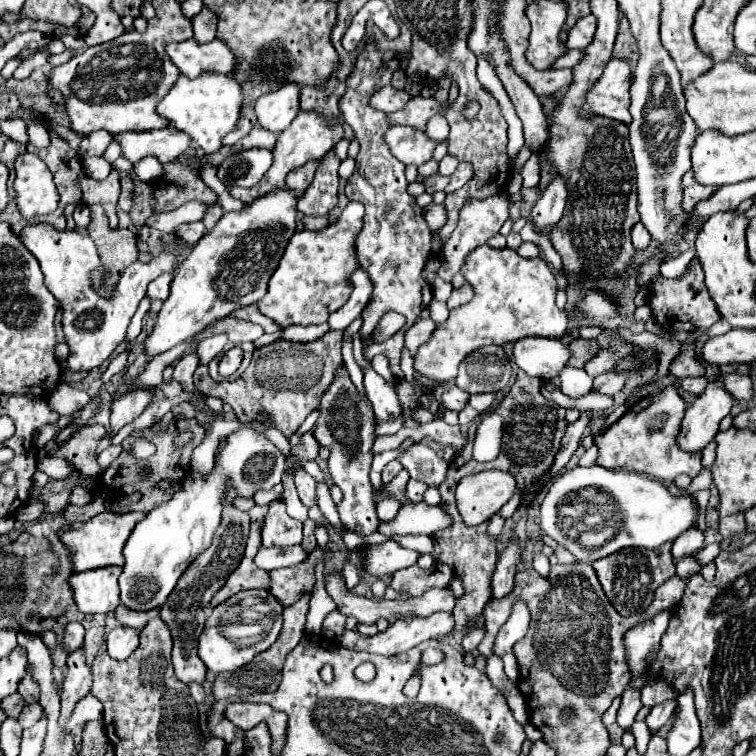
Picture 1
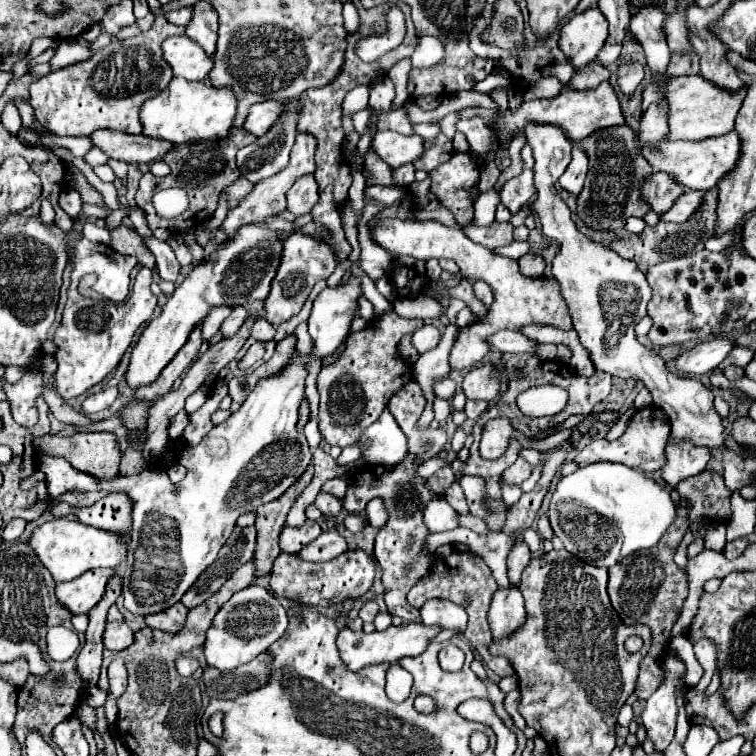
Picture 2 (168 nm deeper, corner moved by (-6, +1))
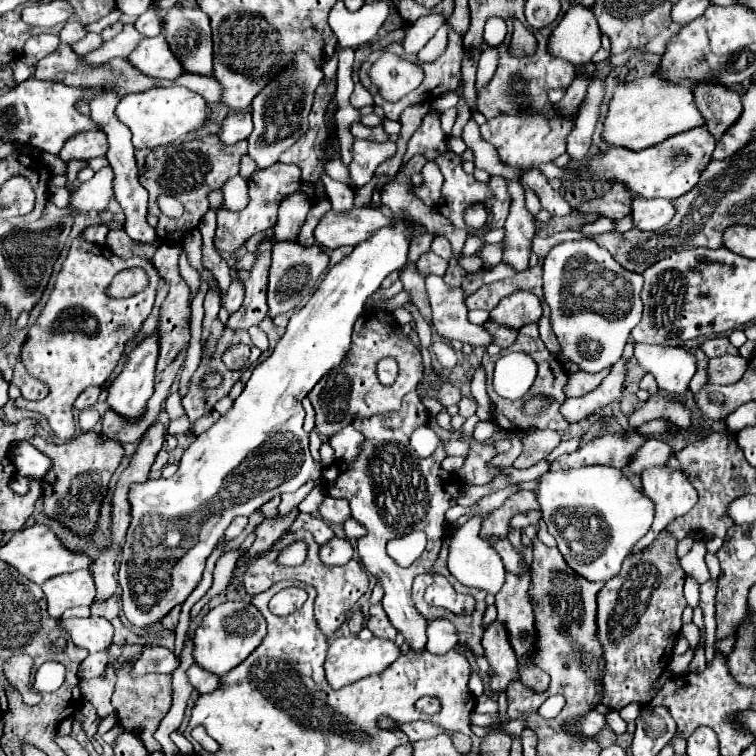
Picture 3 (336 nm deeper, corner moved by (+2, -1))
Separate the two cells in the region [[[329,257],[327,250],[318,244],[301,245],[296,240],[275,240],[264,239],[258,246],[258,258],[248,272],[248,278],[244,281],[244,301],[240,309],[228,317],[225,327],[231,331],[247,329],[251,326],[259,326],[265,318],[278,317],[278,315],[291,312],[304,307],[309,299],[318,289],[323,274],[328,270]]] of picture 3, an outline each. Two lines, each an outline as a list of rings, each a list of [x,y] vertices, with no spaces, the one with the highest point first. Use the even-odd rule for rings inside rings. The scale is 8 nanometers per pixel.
[[[264,239],[258,246],[258,258],[244,281],[244,301],[240,309],[228,317],[225,327],[231,331],[259,326],[268,317],[267,288],[272,242]]]
[[[275,240],[270,253],[267,304],[270,318],[304,307],[318,289],[323,274],[328,270],[327,250],[318,244],[301,245],[296,240]]]

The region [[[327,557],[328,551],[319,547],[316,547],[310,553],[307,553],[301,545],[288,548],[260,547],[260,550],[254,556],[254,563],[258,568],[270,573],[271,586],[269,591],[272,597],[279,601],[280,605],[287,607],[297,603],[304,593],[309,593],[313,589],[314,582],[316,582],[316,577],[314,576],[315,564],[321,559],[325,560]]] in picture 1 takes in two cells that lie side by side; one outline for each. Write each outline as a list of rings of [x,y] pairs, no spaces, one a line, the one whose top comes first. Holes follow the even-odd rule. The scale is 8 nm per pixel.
[[[301,545],[290,546],[288,548],[262,548],[254,556],[254,563],[258,568],[271,572],[281,568],[296,566],[304,559],[308,558],[308,553]]]
[[[316,547],[308,553],[308,558],[296,566],[281,568],[270,572],[271,586],[269,591],[272,597],[283,607],[291,606],[302,598],[303,594],[313,589],[315,564],[328,557],[328,551]]]

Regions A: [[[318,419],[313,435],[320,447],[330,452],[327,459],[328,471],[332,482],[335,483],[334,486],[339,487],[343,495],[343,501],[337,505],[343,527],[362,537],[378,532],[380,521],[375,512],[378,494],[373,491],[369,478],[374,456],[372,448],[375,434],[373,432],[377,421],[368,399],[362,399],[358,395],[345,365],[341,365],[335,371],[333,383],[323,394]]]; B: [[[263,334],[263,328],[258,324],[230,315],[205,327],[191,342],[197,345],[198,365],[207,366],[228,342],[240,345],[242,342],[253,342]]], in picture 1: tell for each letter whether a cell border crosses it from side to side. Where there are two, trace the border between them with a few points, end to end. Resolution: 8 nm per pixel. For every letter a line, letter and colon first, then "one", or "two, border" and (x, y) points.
A: one
B: two, border (228, 341), (222, 334), (216, 334), (204, 338), (197, 345)

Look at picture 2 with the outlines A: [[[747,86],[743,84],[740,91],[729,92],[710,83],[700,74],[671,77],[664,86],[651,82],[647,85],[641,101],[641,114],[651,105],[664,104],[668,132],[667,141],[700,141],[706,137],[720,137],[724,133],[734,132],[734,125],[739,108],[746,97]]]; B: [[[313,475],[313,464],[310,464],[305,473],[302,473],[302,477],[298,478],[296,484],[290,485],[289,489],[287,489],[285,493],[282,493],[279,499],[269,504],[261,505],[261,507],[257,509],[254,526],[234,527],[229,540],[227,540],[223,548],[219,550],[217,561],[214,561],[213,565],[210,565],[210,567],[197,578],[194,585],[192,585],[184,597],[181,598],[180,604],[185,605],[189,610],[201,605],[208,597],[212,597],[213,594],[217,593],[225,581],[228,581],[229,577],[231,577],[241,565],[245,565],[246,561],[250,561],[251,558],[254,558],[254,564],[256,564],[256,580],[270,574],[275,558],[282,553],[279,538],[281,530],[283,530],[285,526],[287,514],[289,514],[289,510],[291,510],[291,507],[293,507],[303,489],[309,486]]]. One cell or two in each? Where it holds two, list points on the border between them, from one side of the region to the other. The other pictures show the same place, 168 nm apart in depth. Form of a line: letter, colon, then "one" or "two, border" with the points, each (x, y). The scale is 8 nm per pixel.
A: one
B: two, border (254, 525), (255, 541), (254, 557)

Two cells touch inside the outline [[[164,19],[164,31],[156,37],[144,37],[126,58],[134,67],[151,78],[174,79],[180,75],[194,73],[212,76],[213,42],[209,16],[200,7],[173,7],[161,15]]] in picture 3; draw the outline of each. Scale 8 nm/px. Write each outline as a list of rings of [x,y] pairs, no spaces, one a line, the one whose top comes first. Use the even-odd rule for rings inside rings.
[[[173,7],[161,15],[164,19],[164,31],[169,48],[187,73],[212,76],[213,74],[213,42],[209,16],[200,7]]]
[[[163,34],[151,38],[144,37],[126,59],[140,73],[151,78],[169,79],[174,82],[174,79],[180,78],[180,75],[186,72],[181,60],[177,59],[169,48]]]

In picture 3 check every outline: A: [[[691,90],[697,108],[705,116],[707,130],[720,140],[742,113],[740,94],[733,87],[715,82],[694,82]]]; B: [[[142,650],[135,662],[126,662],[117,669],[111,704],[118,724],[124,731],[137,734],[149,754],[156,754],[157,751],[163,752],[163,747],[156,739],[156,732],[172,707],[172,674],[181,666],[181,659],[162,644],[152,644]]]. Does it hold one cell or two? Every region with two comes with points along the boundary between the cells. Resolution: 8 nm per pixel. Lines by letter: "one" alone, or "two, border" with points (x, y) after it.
A: one
B: two, border (134, 662), (131, 670), (134, 675), (142, 675), (147, 672), (168, 673), (171, 675)

